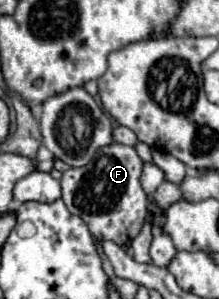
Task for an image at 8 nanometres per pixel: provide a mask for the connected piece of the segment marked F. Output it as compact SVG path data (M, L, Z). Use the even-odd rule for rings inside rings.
M110 143L106 147L100 147L88 165L70 167L62 173L62 201L66 203L70 213L82 217L96 239L130 247L130 241L140 233L148 213L148 197L144 195L144 189L140 185L140 175L142 159L134 151L134 147Z

